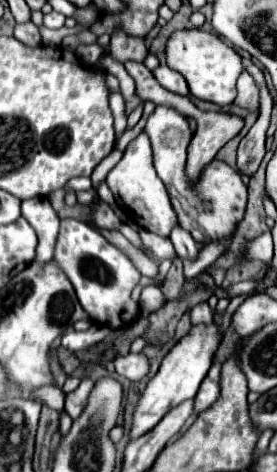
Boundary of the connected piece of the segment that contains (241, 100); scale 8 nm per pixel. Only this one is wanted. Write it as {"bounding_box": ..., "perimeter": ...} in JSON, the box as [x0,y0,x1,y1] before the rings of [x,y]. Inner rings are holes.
{"bounding_box":[234,72,260,114],"perimeter":[[[242,72],[238,78],[238,96],[234,104],[252,114],[258,114],[260,110],[260,88],[248,72]]]}

